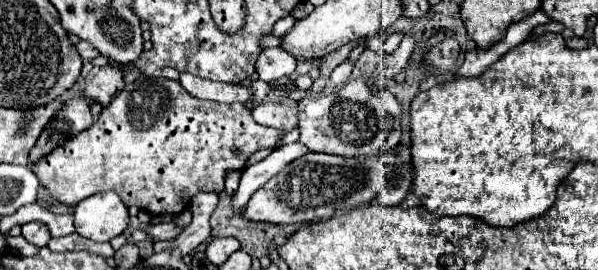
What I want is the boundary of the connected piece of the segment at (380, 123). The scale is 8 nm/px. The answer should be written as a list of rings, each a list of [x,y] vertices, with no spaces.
[[[357,76],[353,82],[345,84],[343,88],[339,88],[335,94],[331,96],[305,96],[303,100],[297,102],[299,106],[299,142],[303,142],[309,152],[325,152],[325,154],[335,154],[335,156],[347,156],[347,158],[355,158],[355,156],[371,156],[383,150],[387,136],[391,134],[391,130],[397,130],[399,134],[399,124],[401,124],[401,106],[397,102],[395,96],[391,96],[389,92],[373,92],[371,88],[371,80],[363,80],[361,76]]]

